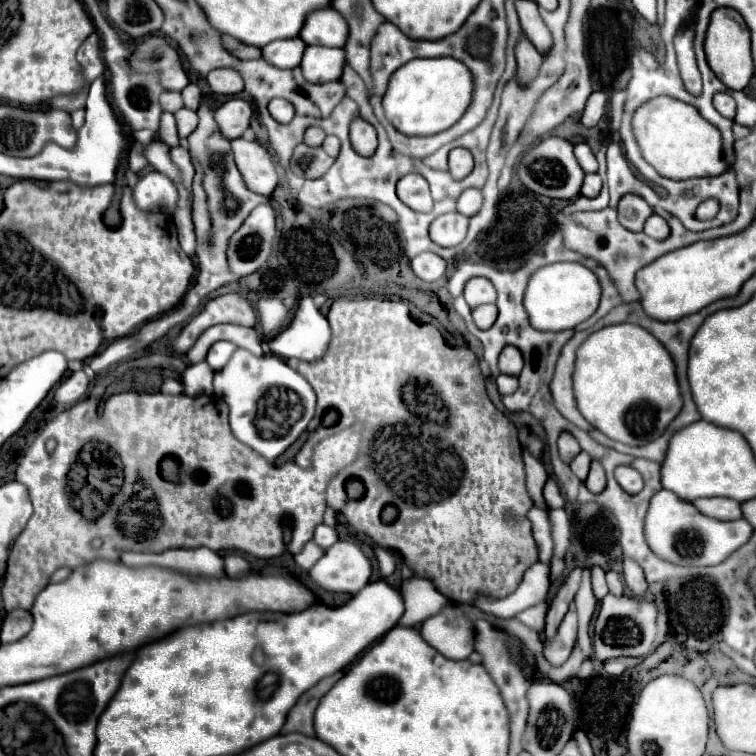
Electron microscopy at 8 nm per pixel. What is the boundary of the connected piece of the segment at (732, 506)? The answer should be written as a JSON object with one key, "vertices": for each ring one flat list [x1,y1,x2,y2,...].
{"vertices":[[698,498,698,500,694,500,694,506,702,514,718,518,718,520,738,520,738,518,742,518,740,502,736,502,732,498]]}

